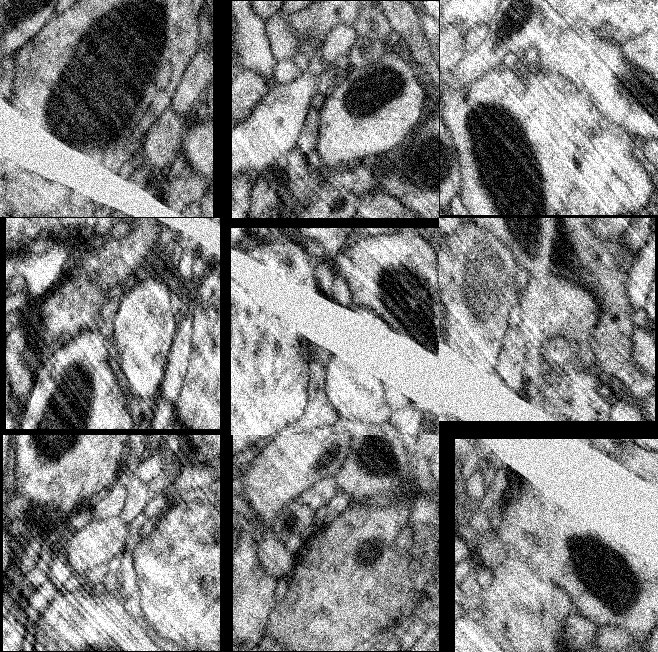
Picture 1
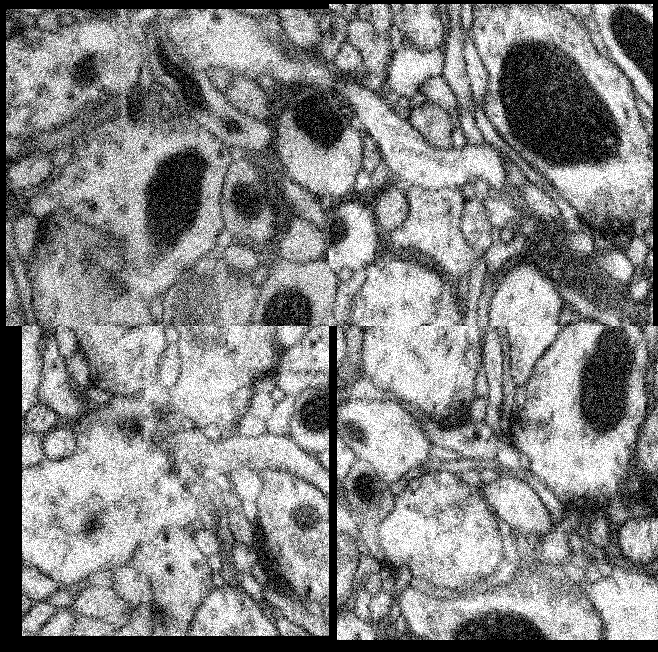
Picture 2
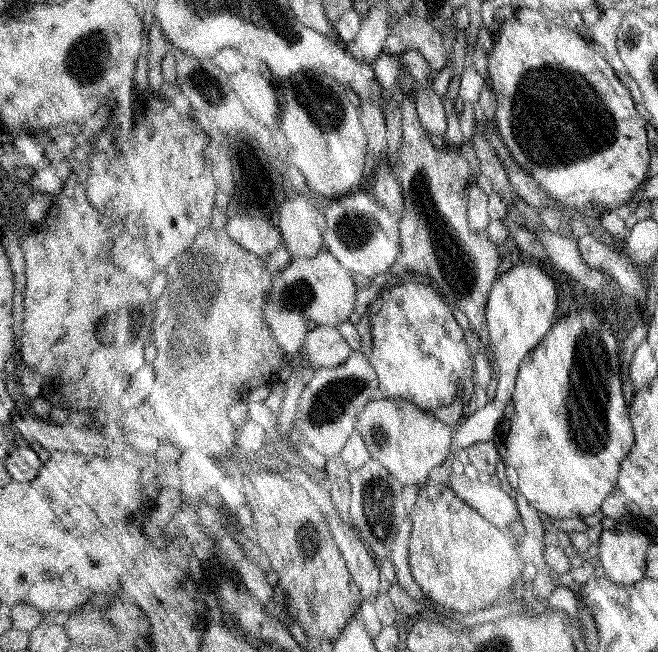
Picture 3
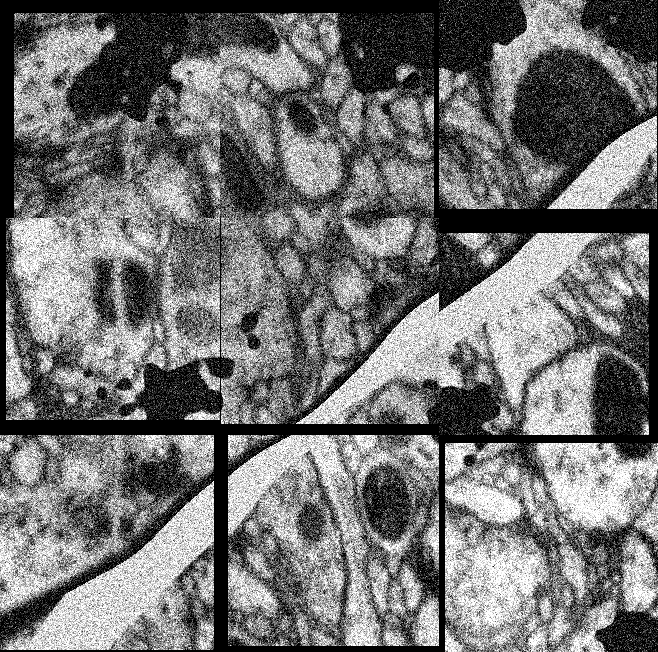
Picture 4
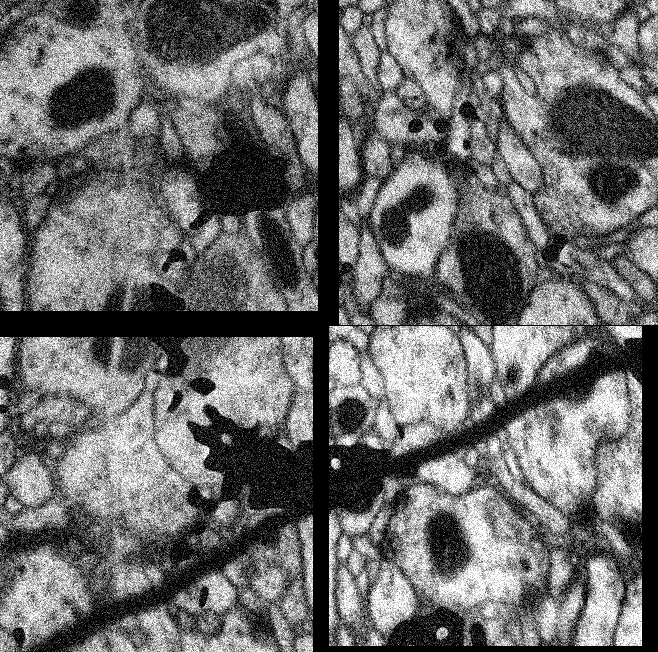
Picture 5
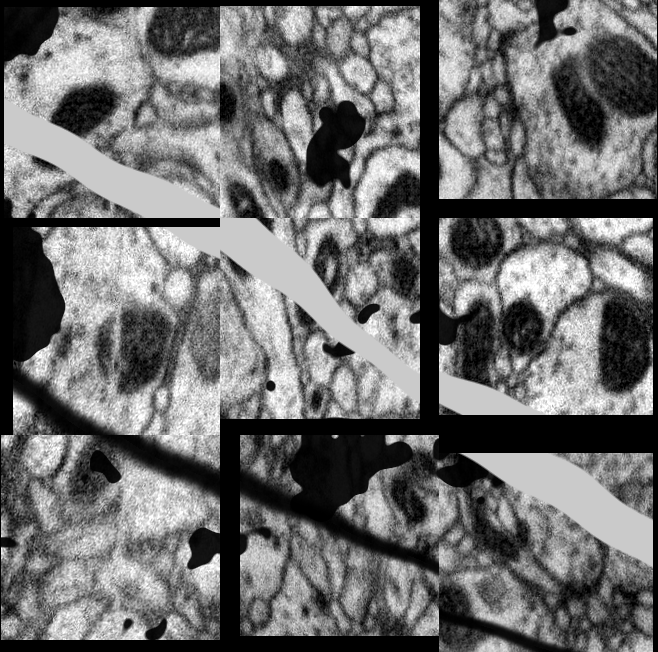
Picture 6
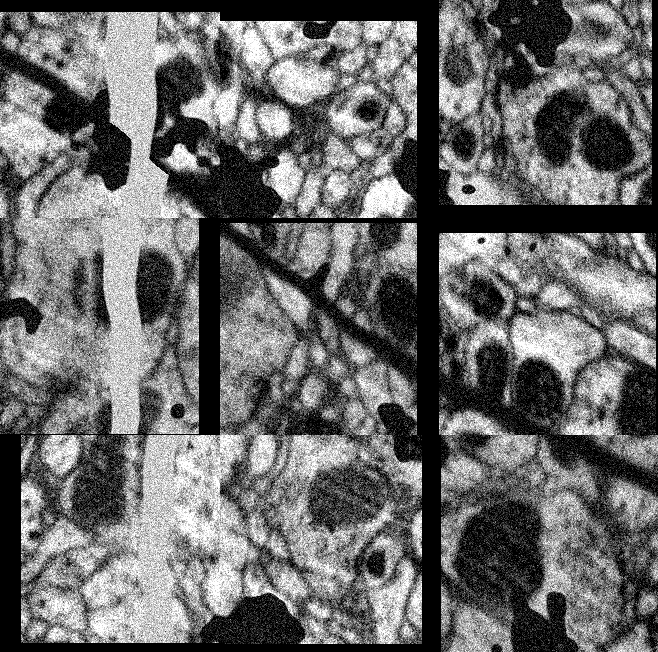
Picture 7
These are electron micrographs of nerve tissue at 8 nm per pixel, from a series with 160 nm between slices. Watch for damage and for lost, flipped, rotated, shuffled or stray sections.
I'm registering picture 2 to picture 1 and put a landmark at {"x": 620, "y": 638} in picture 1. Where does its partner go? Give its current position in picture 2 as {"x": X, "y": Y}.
{"x": 78, "y": 577}

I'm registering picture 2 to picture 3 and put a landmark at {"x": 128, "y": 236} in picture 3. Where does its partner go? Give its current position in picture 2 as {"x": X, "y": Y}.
{"x": 128, "y": 245}

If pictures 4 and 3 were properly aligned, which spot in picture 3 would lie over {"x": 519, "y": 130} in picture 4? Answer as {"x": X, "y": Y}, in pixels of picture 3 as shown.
{"x": 521, "y": 138}

